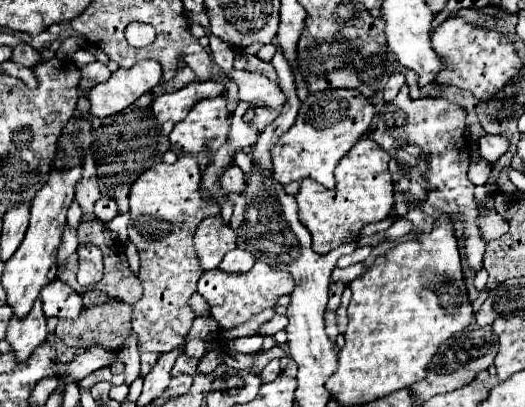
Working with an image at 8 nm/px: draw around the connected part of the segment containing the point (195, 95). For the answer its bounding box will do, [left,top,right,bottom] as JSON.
[151,80,223,122]

